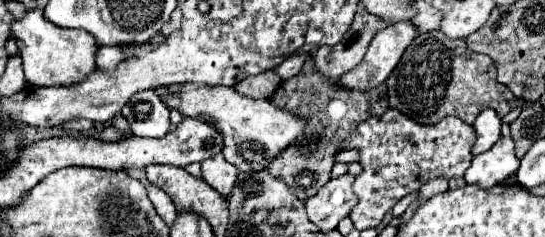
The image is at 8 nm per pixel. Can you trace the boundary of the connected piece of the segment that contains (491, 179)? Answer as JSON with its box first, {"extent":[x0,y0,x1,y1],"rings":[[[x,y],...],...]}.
{"extent":[464,135,520,189],"rings":[[[502,135],[492,149],[472,159],[472,165],[468,167],[464,179],[468,185],[488,189],[494,183],[502,183],[508,175],[512,175],[518,169],[518,165],[520,161],[514,155],[514,141]]]}

